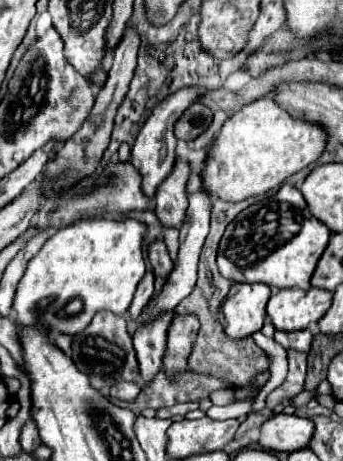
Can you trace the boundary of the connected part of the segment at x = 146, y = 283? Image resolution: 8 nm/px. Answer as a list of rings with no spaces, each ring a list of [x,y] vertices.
[[[147,271],[141,279],[141,283],[137,285],[137,291],[135,291],[135,299],[129,307],[129,315],[131,315],[131,321],[129,321],[129,329],[133,329],[133,323],[135,323],[135,317],[141,313],[141,309],[149,303],[151,295],[155,291],[155,275],[151,271]]]

